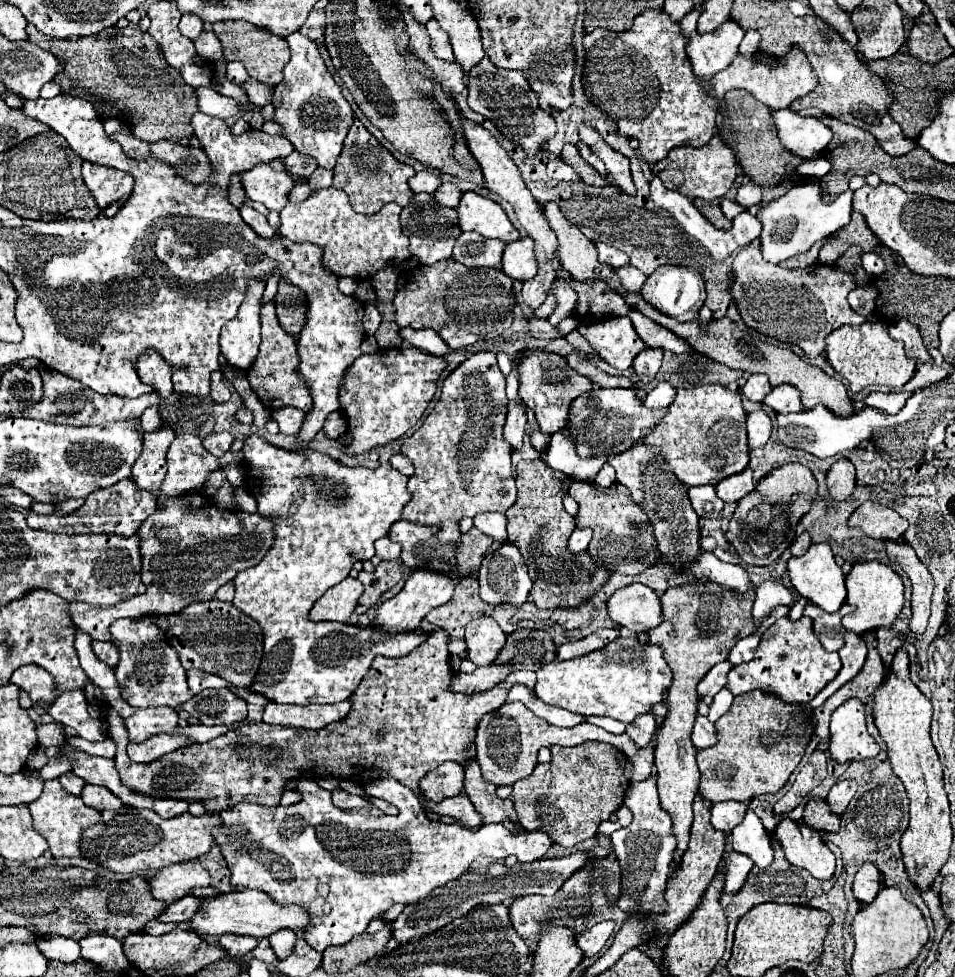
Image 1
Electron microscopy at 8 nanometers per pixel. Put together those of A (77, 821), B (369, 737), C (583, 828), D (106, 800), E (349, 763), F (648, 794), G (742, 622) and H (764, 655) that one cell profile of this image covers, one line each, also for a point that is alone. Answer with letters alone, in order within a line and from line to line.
A
B E
C
D
F
G
H

